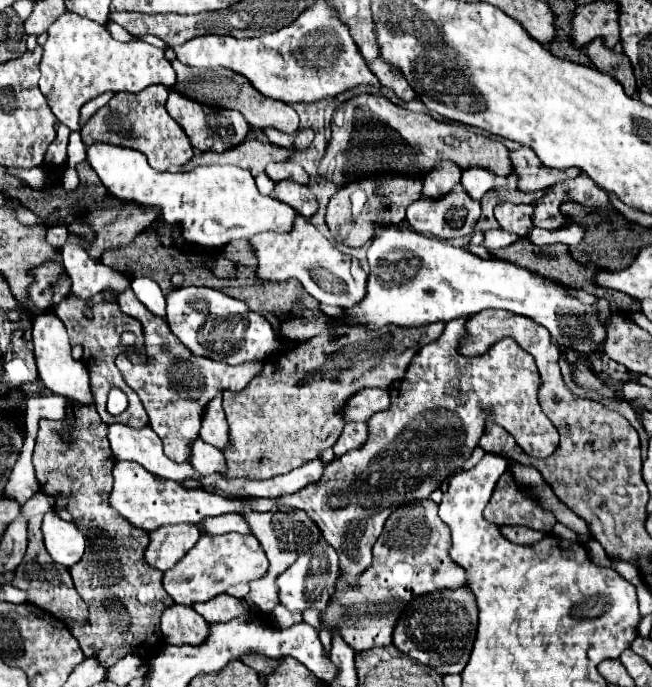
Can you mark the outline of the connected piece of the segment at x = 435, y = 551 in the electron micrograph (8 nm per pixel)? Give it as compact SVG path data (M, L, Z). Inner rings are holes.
M433 500L409 502L397 508L397 512L411 512L409 534L403 522L407 514L391 514L381 538L373 546L371 566L357 576L355 584L349 584L347 578L339 574L335 592L331 594L325 612L321 612L321 628L329 630L329 634L339 634L355 652L393 644L393 628L415 598L437 590L467 586L467 570L449 556L451 536L437 514L437 504Z

